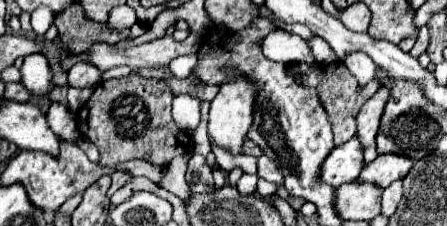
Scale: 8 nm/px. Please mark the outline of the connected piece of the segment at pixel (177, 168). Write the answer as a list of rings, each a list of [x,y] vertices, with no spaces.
[[[181,154],[179,158],[173,158],[171,164],[167,166],[167,176],[159,182],[165,190],[173,192],[179,198],[187,198],[187,194],[191,194],[191,190],[187,188],[187,180],[185,180],[187,160],[189,160],[189,154]]]

